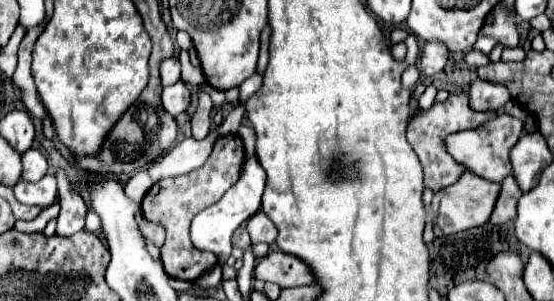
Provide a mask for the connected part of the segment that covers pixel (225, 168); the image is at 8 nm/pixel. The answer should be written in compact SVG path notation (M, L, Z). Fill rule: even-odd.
M227 134L217 140L209 160L199 170L181 174L177 178L165 178L165 180L153 184L151 190L147 192L147 196L143 200L143 214L145 214L145 218L151 218L153 222L161 222L167 230L167 240L161 250L161 258L165 264L165 272L171 278L195 282L197 278L201 278L207 270L211 270L217 264L217 258L213 258L213 254L201 252L193 246L193 242L189 238L189 224L195 214L209 208L213 202L221 200L221 196L227 192L227 188L233 186L233 182L237 182L237 178L241 174L243 160L245 160L245 148L243 148L239 134Z

